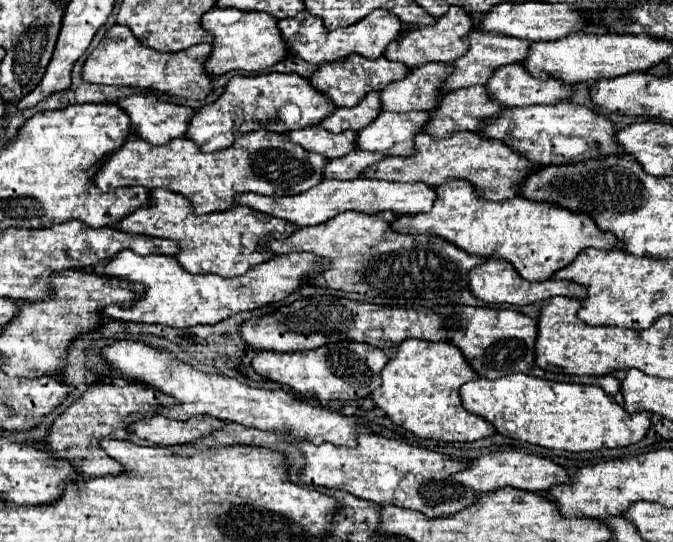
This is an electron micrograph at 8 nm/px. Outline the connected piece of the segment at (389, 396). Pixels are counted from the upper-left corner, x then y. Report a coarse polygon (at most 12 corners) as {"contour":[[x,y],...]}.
{"contour":[[406,339],[372,399],[420,439],[478,441],[478,379],[444,341]]}

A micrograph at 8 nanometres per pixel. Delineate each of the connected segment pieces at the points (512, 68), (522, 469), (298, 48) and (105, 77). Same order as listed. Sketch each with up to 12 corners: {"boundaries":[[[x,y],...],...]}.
{"boundaries":[[[522,63],[494,71],[488,91],[506,107],[560,103],[576,85]],[[520,451],[482,455],[454,475],[484,493],[546,493],[564,467]],[[386,9],[326,29],[308,11],[278,21],[292,55],[334,63],[384,55],[410,25]],[[114,25],[88,55],[88,83],[206,99],[210,43],[160,53]]]}

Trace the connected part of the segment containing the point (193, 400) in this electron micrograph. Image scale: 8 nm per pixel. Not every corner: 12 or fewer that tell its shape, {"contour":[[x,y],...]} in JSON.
{"contour":[[144,343],[104,349],[112,369],[180,405],[314,445],[356,447],[360,419],[200,373]]}

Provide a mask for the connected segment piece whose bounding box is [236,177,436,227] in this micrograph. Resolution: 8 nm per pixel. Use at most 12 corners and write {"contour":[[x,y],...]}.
{"contour":[[324,179],[290,197],[242,193],[238,205],[298,227],[344,211],[416,215],[432,209],[424,183]]}

